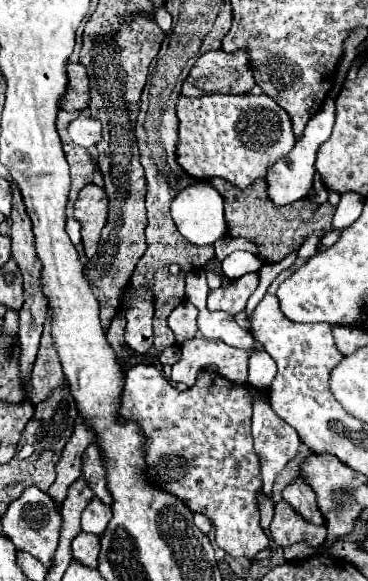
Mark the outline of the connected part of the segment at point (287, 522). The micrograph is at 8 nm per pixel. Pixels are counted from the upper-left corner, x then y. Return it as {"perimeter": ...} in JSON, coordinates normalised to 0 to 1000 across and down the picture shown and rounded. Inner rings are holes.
{"perimeter":[[[758,862],[747,869],[747,890],[731,910],[758,941],[780,941],[807,931],[840,931],[842,940],[867,941],[889,924],[883,904],[851,904],[845,897],[829,897],[813,883],[796,883],[796,873],[780,862]]]}

